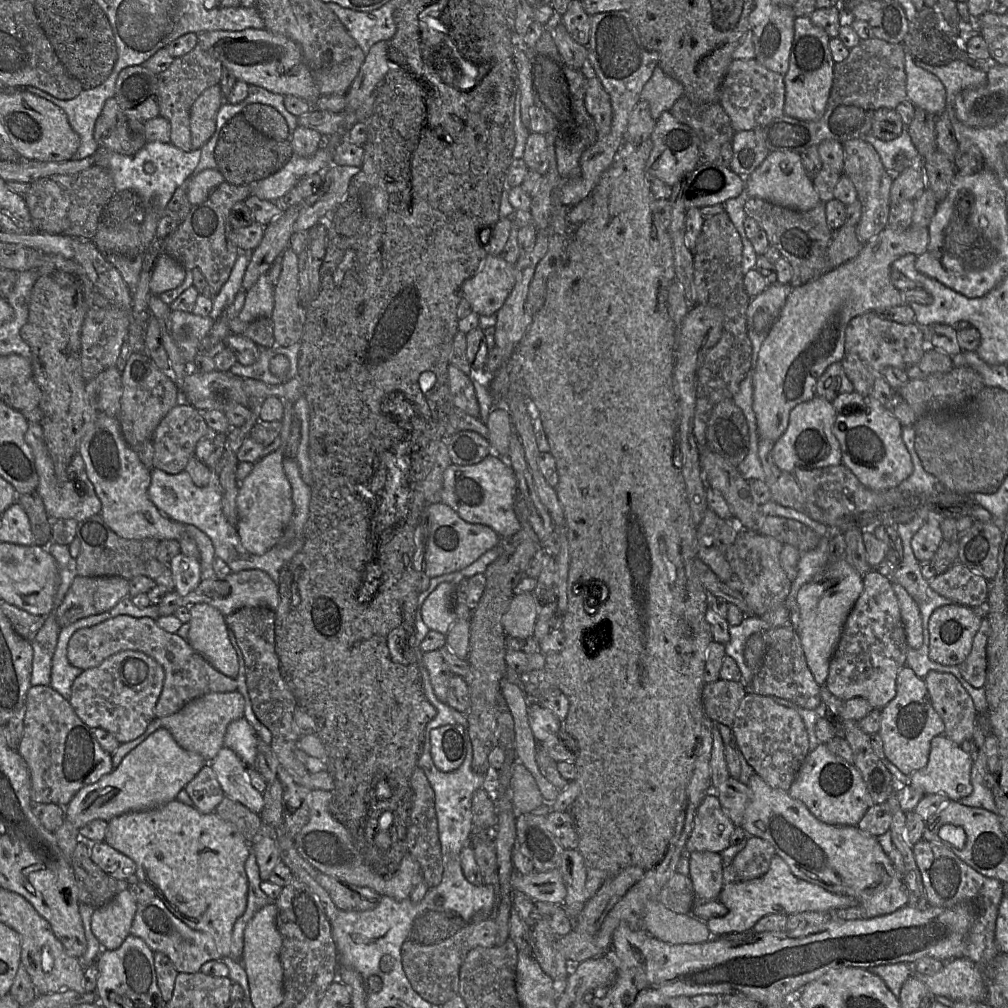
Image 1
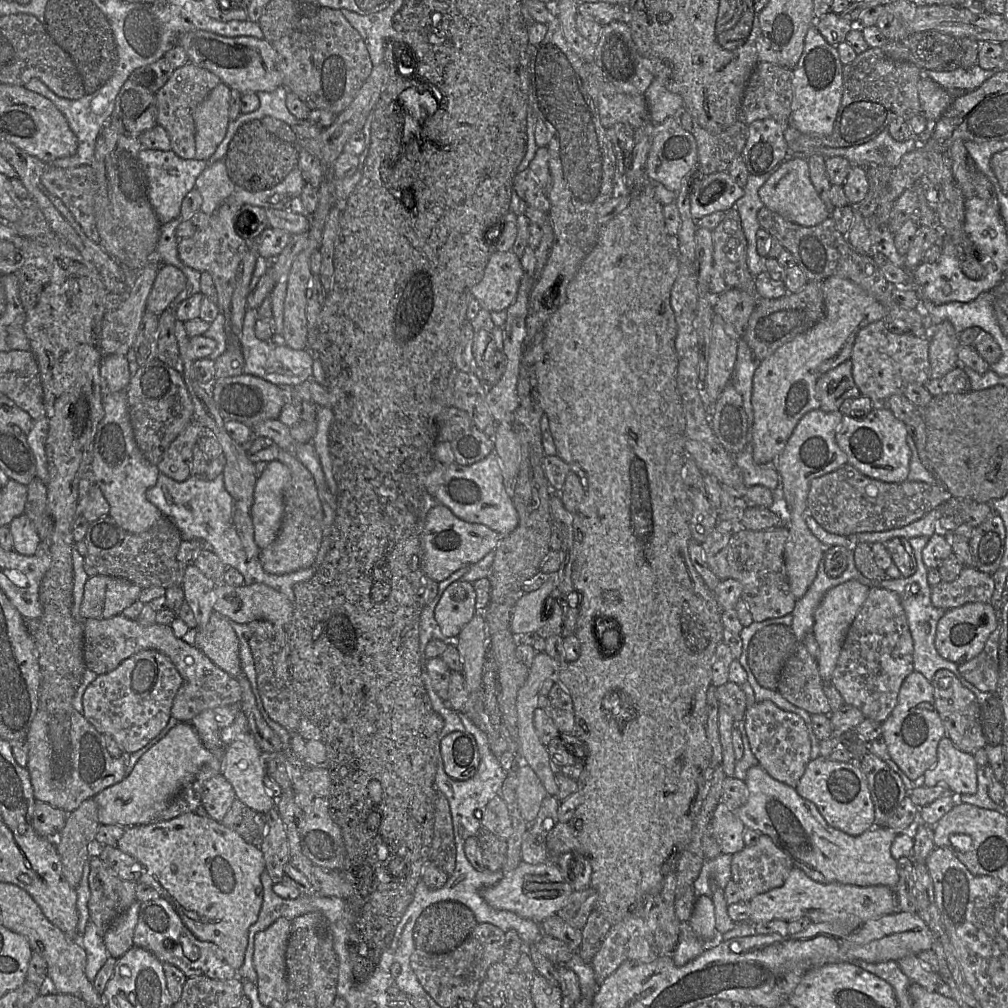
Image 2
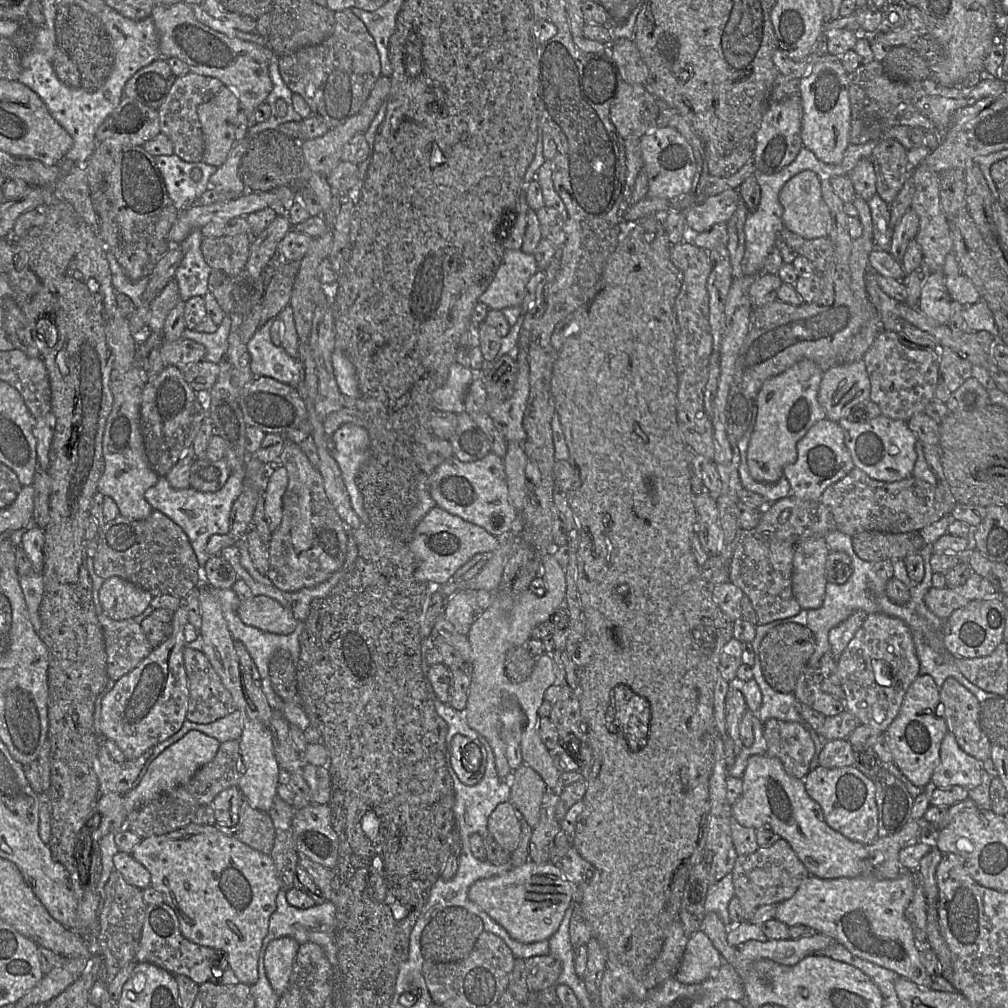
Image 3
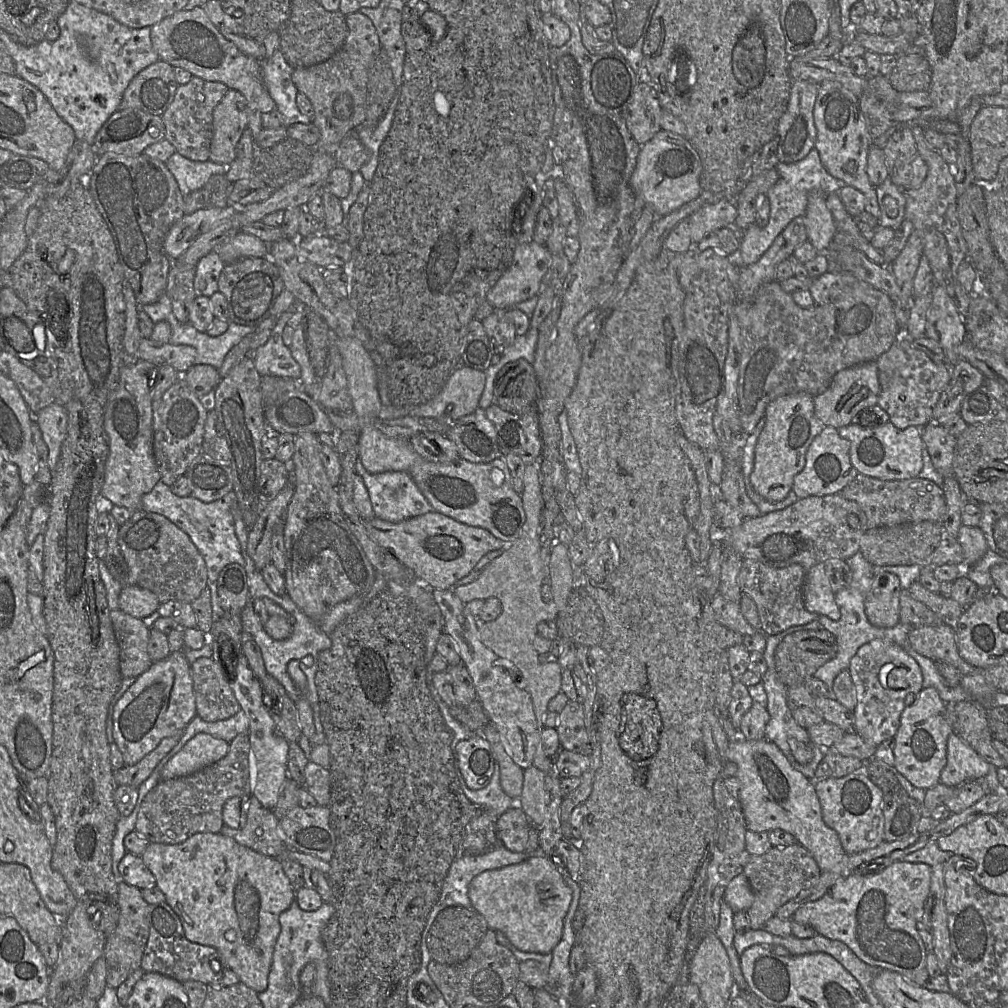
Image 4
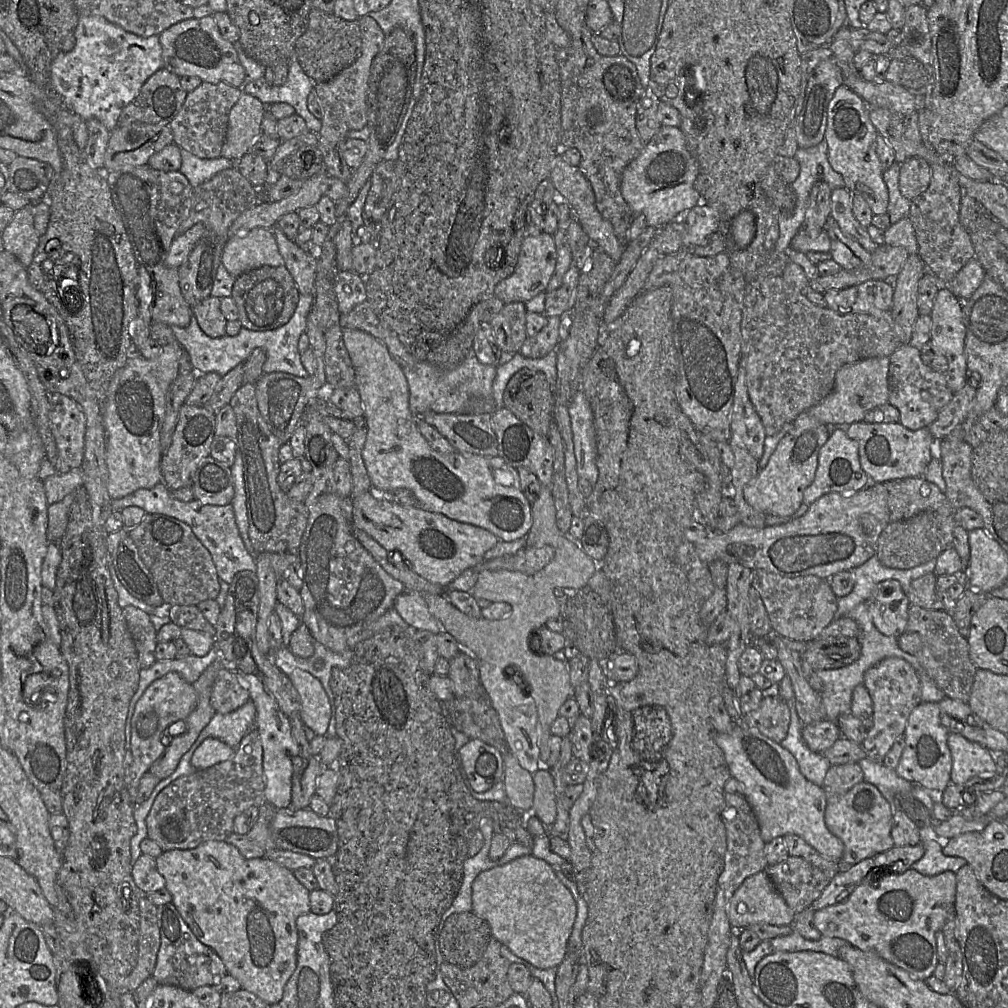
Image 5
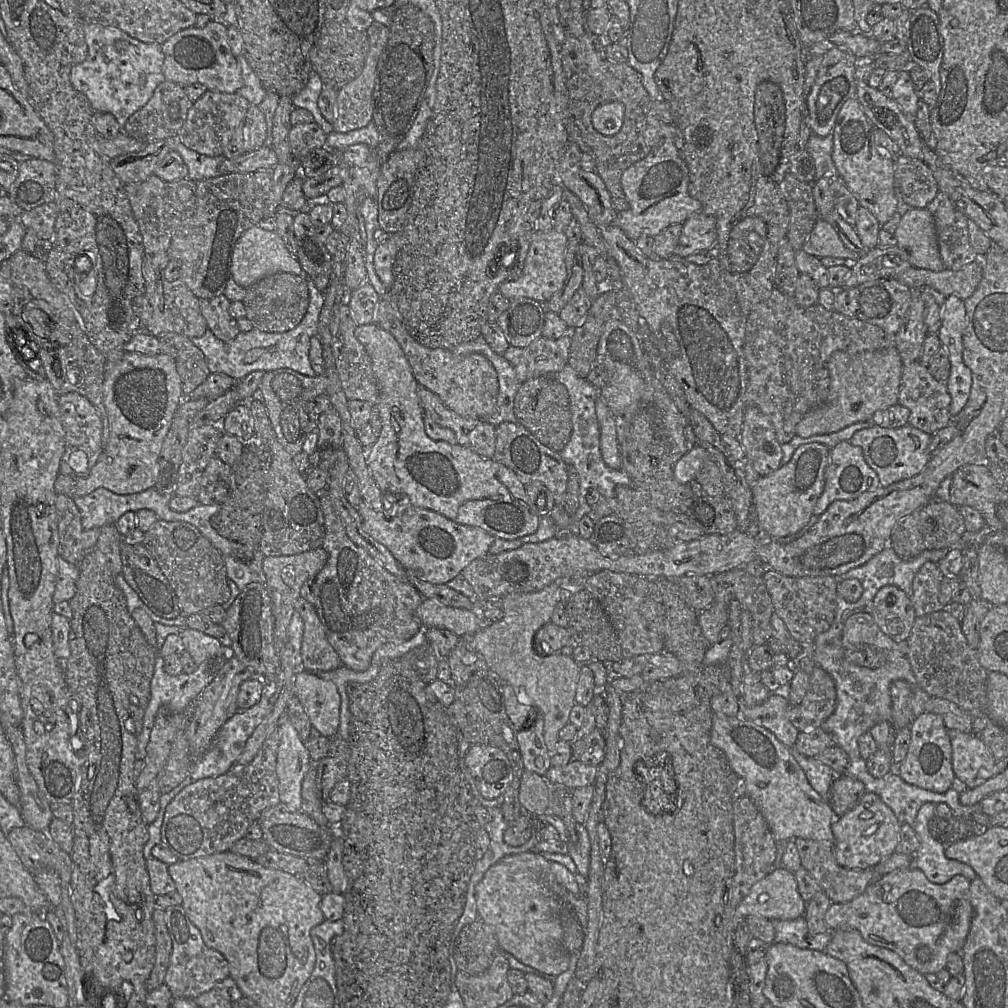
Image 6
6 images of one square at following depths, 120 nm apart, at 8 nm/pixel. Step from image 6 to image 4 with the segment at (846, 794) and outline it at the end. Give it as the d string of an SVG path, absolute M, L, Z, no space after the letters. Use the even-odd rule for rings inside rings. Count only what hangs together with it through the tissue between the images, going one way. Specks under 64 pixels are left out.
M825 749L815 775L809 779L814 785L828 778L842 778L862 770L863 761L855 757L842 756L833 749Z

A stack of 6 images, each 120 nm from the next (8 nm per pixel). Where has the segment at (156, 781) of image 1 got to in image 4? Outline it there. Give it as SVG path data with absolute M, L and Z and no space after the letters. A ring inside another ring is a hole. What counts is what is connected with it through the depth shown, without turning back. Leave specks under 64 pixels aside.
M198 733L172 756L161 772L161 780L187 776L213 764L229 751L229 743L208 733Z

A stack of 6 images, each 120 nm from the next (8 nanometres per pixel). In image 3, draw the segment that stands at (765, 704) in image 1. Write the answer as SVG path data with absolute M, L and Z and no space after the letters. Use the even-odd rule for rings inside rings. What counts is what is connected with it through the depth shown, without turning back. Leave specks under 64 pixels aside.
M769 719L763 723L763 737L767 745L766 754L779 759L788 775L804 780L810 772L809 766L815 752L815 746L802 725L795 722Z

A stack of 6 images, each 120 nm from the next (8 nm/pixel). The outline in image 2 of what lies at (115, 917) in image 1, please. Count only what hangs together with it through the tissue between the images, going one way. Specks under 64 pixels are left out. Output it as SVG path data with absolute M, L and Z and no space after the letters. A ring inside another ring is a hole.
M136 900L124 913L115 918L103 935L111 958L118 959L134 946L134 930L138 923L140 904Z

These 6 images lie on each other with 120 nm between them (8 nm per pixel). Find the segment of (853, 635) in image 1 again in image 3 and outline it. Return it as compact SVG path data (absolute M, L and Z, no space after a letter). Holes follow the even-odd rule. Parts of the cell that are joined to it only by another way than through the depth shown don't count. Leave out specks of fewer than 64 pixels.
M879 613L868 614L837 661L840 686L845 693L846 710L853 714L860 724L871 726L884 734L898 715L908 688L919 676L919 669L920 663L908 625L894 616ZM875 667L880 667L881 674L891 680L890 686L881 686L876 682Z

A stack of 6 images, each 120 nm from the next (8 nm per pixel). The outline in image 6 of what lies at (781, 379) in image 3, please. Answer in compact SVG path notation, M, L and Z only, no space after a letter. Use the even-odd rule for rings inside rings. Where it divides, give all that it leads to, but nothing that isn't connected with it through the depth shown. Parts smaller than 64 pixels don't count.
M822 443L802 444L794 451L789 462L770 475L759 477L752 486L755 518L771 537L785 540L804 533L825 488L829 451Z

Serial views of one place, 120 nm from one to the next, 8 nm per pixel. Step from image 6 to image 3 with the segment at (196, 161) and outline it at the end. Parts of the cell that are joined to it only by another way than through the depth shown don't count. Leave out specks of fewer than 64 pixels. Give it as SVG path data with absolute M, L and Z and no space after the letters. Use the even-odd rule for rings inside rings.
M175 153L155 156L166 188L175 207L181 212L193 204L209 188L209 178L217 167L199 162L187 162Z

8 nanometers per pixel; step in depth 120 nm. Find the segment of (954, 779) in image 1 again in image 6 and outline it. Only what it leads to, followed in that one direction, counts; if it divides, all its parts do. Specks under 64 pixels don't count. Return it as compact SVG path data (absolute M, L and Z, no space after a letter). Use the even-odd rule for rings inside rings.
M949 730L948 734L955 776L967 786L974 785L994 768L997 760L976 734L958 730Z

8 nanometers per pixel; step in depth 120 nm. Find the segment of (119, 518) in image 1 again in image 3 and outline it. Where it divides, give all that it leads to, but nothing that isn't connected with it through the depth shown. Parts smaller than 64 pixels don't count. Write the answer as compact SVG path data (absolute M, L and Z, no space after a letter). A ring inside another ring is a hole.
M132 366L122 376L111 381L113 404L102 440L105 464L98 483L98 491L103 496L112 498L121 516L132 520L145 520L151 515L153 509L145 499L145 492L160 478L149 463L141 430L141 397L147 382L145 370L136 366Z

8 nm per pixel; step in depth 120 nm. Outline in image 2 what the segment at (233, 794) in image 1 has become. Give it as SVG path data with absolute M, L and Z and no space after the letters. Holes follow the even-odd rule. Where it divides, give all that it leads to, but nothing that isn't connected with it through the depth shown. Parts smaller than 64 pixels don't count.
M251 732L240 735L226 747L221 775L232 785L236 798L249 808L260 813L267 813L275 807L277 799L273 798L264 785L264 778L267 776L266 755L256 744Z

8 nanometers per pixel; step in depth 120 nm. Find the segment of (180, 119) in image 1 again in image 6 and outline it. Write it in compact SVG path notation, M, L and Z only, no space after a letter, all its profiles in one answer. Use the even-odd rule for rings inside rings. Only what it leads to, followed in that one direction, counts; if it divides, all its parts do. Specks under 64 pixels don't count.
M206 90L190 107L178 132L178 140L187 148L206 156L220 156L229 144L234 130L243 122L249 102L238 93Z

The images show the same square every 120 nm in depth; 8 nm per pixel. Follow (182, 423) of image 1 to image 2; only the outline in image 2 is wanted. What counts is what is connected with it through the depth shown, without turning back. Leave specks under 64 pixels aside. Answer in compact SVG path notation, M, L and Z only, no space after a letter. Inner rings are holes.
M193 419L166 450L157 468L169 478L183 482L191 476L193 449L203 436L204 427Z

